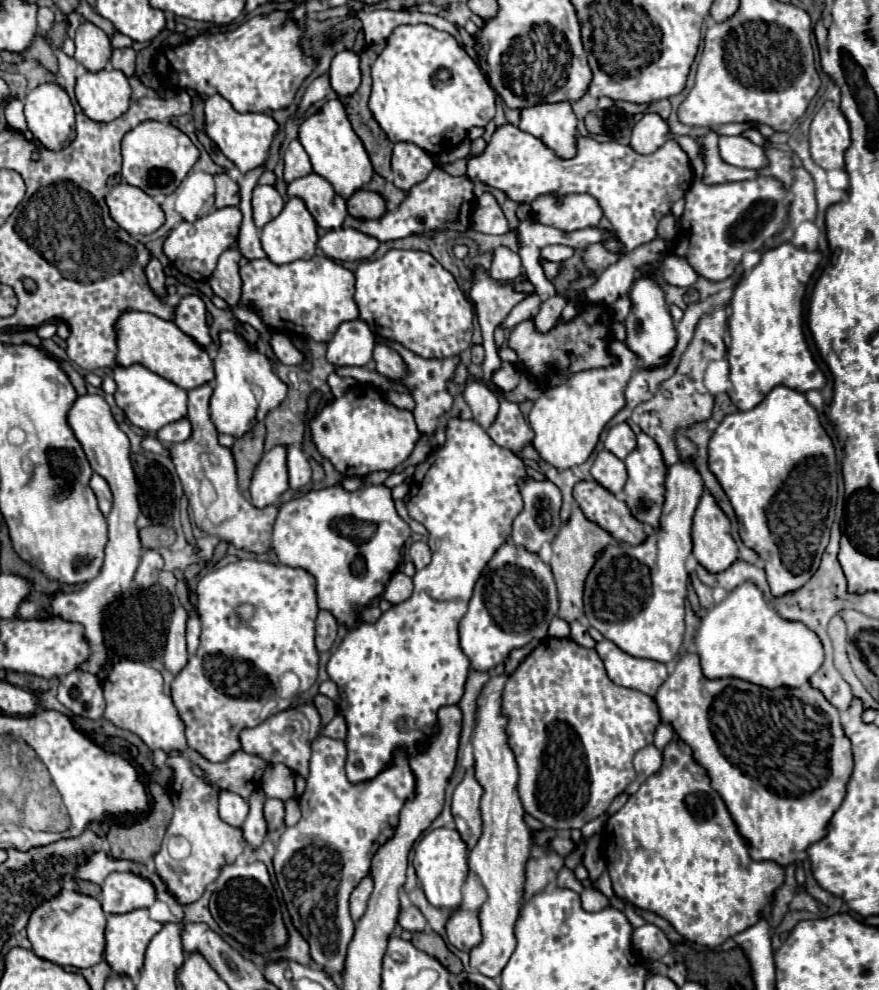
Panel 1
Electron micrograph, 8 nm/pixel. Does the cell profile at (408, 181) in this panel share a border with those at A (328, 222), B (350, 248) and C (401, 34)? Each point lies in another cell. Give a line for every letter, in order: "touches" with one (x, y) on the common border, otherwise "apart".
A: apart
B: apart
C: touches (416, 145)

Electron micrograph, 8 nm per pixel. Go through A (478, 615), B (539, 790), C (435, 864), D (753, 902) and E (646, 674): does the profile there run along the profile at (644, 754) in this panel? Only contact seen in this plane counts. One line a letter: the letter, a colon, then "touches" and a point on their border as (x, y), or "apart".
A: apart
B: touches (633, 759)
C: apart
D: touches (658, 768)
E: apart

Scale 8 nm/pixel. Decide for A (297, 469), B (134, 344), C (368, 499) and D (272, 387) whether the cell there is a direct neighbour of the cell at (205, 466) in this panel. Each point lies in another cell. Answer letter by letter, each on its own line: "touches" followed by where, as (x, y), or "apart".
A: apart
B: touches (199, 385)
C: touches (274, 525)
D: touches (209, 410)

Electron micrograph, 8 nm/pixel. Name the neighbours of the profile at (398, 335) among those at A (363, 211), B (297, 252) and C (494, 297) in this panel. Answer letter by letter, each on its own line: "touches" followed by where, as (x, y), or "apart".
A: apart
B: apart
C: touches (474, 305)

